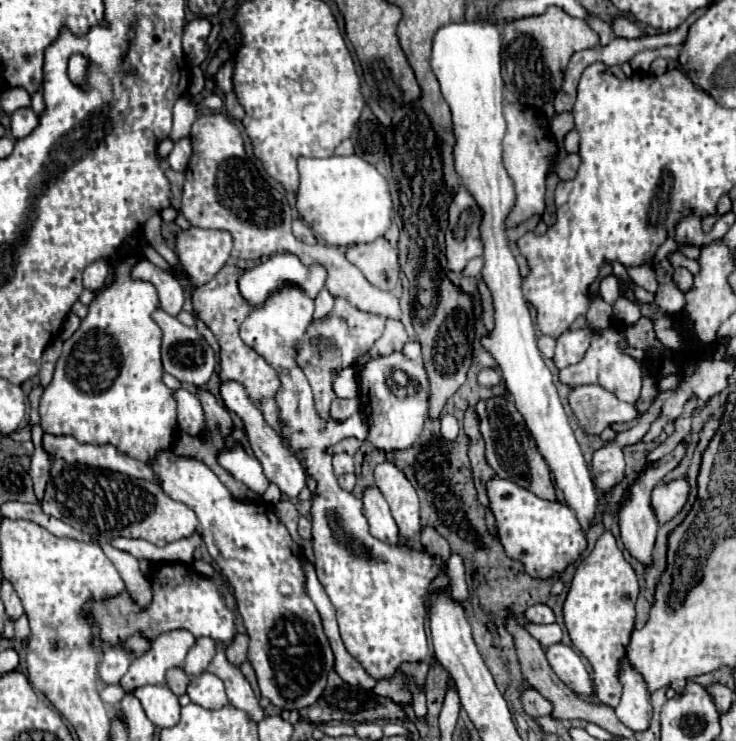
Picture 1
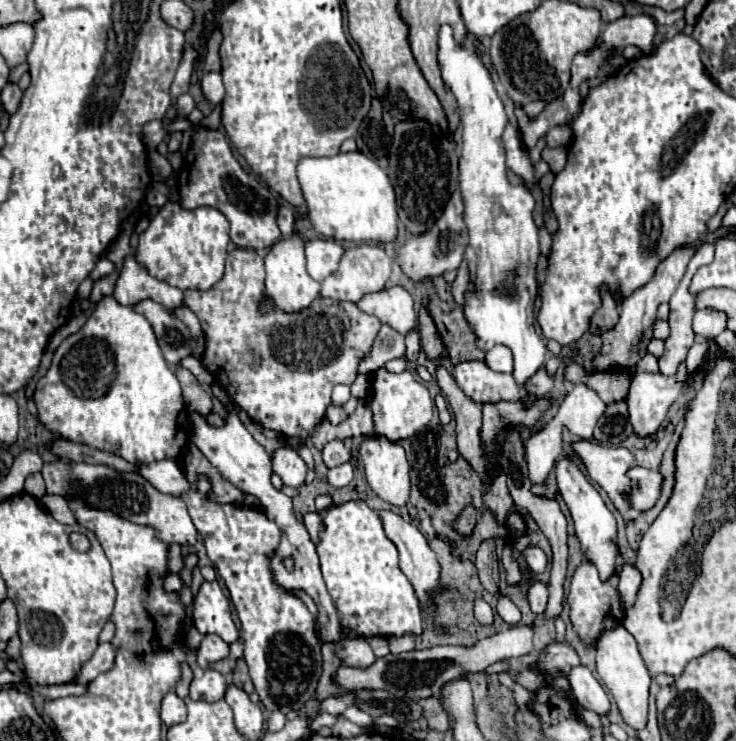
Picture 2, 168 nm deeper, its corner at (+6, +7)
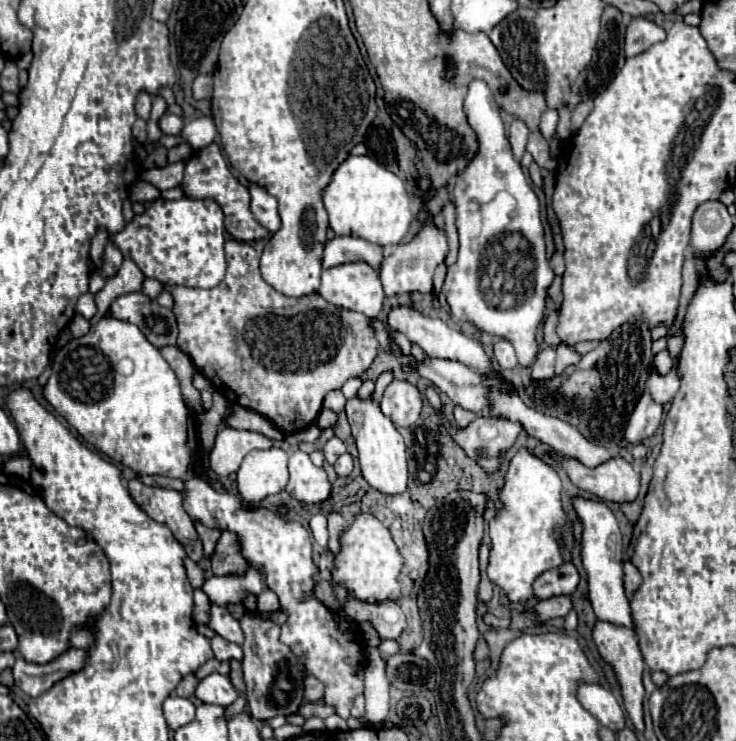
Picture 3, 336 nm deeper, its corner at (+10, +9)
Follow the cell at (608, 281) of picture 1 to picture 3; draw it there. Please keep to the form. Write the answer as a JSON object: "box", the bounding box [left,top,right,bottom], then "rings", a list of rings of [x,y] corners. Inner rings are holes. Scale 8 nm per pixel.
{"box":[646,364,682,404],"rings":[[[678,364],[672,366],[672,370],[664,376],[658,374],[656,368],[652,368],[650,376],[648,376],[648,382],[646,382],[646,388],[650,390],[652,398],[658,402],[658,404],[666,404],[674,398],[674,394],[678,392],[680,388],[680,382],[682,382],[682,374],[678,370]]]}

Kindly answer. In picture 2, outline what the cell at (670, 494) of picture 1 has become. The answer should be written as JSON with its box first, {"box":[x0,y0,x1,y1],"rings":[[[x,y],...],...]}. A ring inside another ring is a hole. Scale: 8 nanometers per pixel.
{"box":[628,466,662,512],"rings":[[[634,466],[634,468],[630,468],[628,476],[630,476],[630,484],[632,484],[628,504],[638,512],[652,508],[660,496],[660,484],[662,484],[660,472],[648,470],[642,466]]]}

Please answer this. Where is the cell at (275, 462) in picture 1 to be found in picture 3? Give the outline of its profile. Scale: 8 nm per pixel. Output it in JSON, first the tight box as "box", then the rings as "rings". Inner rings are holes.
{"box":[286,450,330,504],"rings":[[[296,450],[290,454],[288,472],[290,480],[286,484],[286,490],[292,498],[306,504],[318,504],[328,498],[330,482],[326,478],[326,472],[324,468],[316,468],[306,452]]]}

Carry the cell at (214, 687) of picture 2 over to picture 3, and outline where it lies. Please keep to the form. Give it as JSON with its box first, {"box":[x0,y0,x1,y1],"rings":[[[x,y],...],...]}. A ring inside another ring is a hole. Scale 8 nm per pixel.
{"box":[194,672,238,708],"rings":[[[216,672],[206,676],[204,680],[200,680],[194,694],[196,694],[198,700],[202,700],[206,704],[218,704],[218,706],[224,706],[224,708],[230,706],[238,698],[238,692],[230,684],[230,678],[216,674]]]}

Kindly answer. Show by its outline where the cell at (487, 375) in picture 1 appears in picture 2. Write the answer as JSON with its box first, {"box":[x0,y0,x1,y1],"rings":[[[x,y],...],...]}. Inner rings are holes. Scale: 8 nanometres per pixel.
{"box":[486,344,514,374],"rings":[[[498,344],[498,346],[494,346],[492,350],[486,352],[486,364],[488,364],[492,370],[496,370],[496,372],[506,372],[506,374],[510,374],[510,372],[512,372],[512,366],[514,366],[512,352],[510,352],[506,346]]]}

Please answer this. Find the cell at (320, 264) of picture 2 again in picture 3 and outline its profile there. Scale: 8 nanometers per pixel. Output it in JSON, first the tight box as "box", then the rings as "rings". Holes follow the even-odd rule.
{"box":[322,236,382,270],"rings":[[[336,236],[324,244],[324,252],[322,252],[324,270],[338,266],[338,264],[364,262],[364,260],[370,266],[380,268],[380,264],[382,264],[380,246],[366,242],[364,238],[356,238],[356,236]]]}

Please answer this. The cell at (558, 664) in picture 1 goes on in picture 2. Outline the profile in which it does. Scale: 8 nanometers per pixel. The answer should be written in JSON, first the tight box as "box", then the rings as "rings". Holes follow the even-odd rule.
{"box":[568,666,610,716],"rings":[[[586,666],[572,668],[568,680],[570,680],[570,686],[572,686],[580,706],[584,706],[586,710],[596,712],[598,716],[608,716],[610,698],[608,698],[608,694],[600,686],[600,682],[592,676],[592,672]]]}

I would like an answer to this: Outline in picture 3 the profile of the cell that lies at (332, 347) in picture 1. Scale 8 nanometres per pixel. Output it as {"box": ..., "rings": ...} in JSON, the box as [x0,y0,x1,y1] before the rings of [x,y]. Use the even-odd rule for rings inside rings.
{"box":[170,240,380,436],"rings":[[[228,240],[224,250],[228,270],[218,286],[210,290],[174,286],[170,290],[174,298],[174,316],[180,328],[178,348],[192,358],[198,372],[206,374],[214,390],[226,400],[262,414],[284,436],[302,432],[318,418],[326,392],[342,388],[346,380],[362,376],[370,368],[380,346],[374,318],[338,308],[320,294],[286,298],[264,282],[258,268],[260,256],[250,244]]]}

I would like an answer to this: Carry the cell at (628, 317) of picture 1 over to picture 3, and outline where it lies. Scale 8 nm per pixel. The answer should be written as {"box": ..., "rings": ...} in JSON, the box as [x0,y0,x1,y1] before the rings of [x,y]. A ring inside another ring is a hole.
{"box":[654,350,672,374],"rings":[[[662,350],[662,352],[658,352],[658,354],[654,356],[654,366],[656,366],[656,370],[658,370],[660,374],[670,372],[670,368],[672,368],[672,358],[670,358],[668,350]]]}

